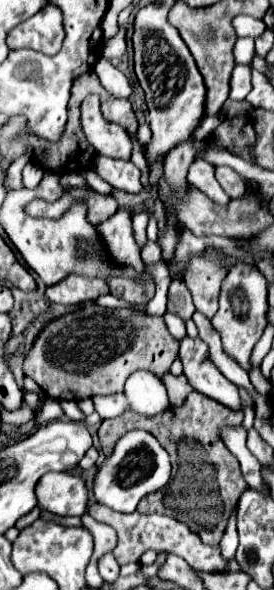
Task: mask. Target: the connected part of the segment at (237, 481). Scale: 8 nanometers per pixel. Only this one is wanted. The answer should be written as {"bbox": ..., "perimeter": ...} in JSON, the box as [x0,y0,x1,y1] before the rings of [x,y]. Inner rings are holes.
{"bbox":[98,392,246,544],"perimeter":[[[190,392],[180,408],[168,408],[152,418],[140,416],[136,412],[124,412],[122,416],[104,420],[100,424],[98,436],[102,452],[104,456],[108,456],[112,454],[118,436],[130,430],[150,432],[170,454],[172,478],[162,490],[144,496],[144,500],[140,500],[138,504],[138,512],[168,514],[190,526],[202,538],[204,544],[218,544],[226,530],[226,520],[230,512],[238,506],[238,500],[246,490],[236,456],[232,456],[232,452],[228,452],[228,448],[220,440],[220,428],[224,424],[242,424],[242,410],[234,412],[198,392]]]}

